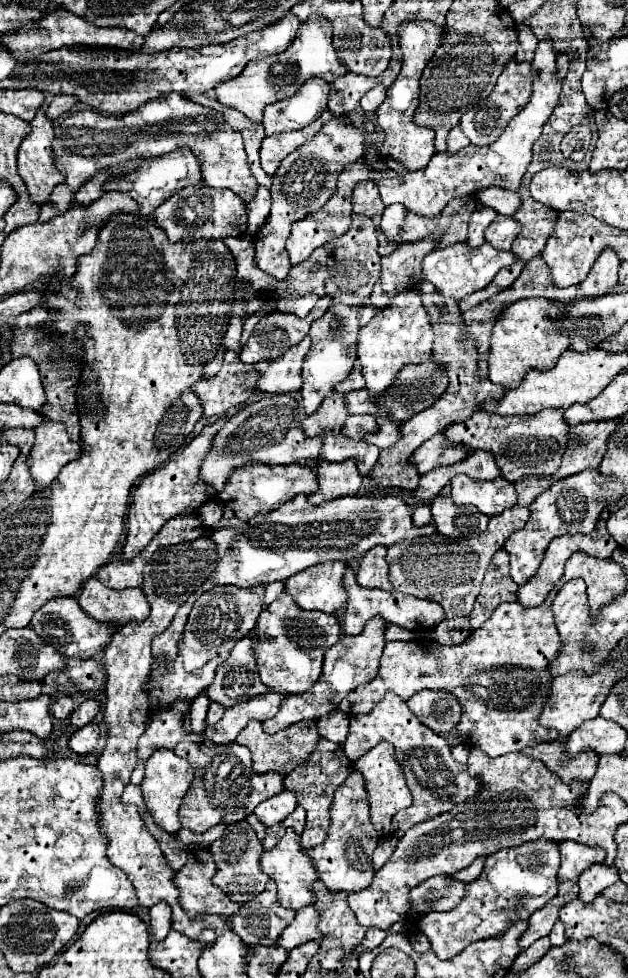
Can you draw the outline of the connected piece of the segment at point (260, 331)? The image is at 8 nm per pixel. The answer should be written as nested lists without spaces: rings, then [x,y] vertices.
[[[321,297],[315,309],[303,319],[291,317],[279,311],[261,317],[247,345],[241,349],[239,359],[243,363],[253,365],[261,359],[281,357],[291,345],[297,345],[309,333],[311,323],[319,319],[329,309],[329,305],[331,305],[331,297]]]

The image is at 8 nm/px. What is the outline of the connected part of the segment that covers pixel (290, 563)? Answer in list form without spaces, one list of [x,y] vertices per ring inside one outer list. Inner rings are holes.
[[[295,495],[291,501],[283,503],[279,509],[267,515],[255,515],[243,521],[243,553],[219,553],[217,527],[205,531],[207,539],[215,543],[219,561],[213,563],[213,573],[203,581],[203,585],[179,607],[171,625],[152,640],[153,655],[175,657],[177,642],[182,638],[188,615],[195,599],[209,587],[235,585],[235,587],[255,587],[273,581],[283,581],[307,567],[325,561],[349,563],[359,553],[367,553],[375,545],[391,547],[401,539],[431,535],[433,525],[415,527],[411,519],[411,507],[393,495],[385,497],[339,497],[321,505],[311,505],[305,495]]]

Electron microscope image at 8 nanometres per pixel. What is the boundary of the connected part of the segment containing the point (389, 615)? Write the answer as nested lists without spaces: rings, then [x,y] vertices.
[[[347,567],[345,575],[343,575],[343,587],[347,591],[347,607],[345,607],[345,623],[343,623],[345,635],[359,635],[371,617],[383,617],[385,621],[399,625],[403,629],[409,629],[409,631],[433,629],[445,619],[443,609],[439,609],[439,605],[435,605],[435,601],[421,601],[421,599],[415,599],[409,595],[401,595],[397,591],[391,593],[380,589],[359,587],[356,573],[351,567]]]

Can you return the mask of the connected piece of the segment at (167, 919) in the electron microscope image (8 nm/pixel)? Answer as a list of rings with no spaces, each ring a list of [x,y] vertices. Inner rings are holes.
[[[157,903],[155,907],[151,907],[149,911],[151,915],[151,935],[155,941],[167,937],[167,933],[171,931],[171,907],[167,903]]]

